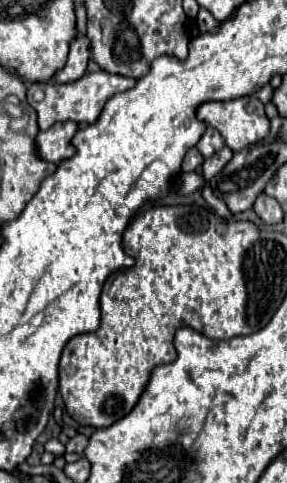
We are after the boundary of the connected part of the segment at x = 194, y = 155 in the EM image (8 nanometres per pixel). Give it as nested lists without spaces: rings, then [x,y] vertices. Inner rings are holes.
[[[192,148],[192,150],[188,150],[188,154],[184,156],[182,170],[184,170],[184,172],[194,172],[200,164],[202,164],[202,154],[200,154],[196,148]]]

